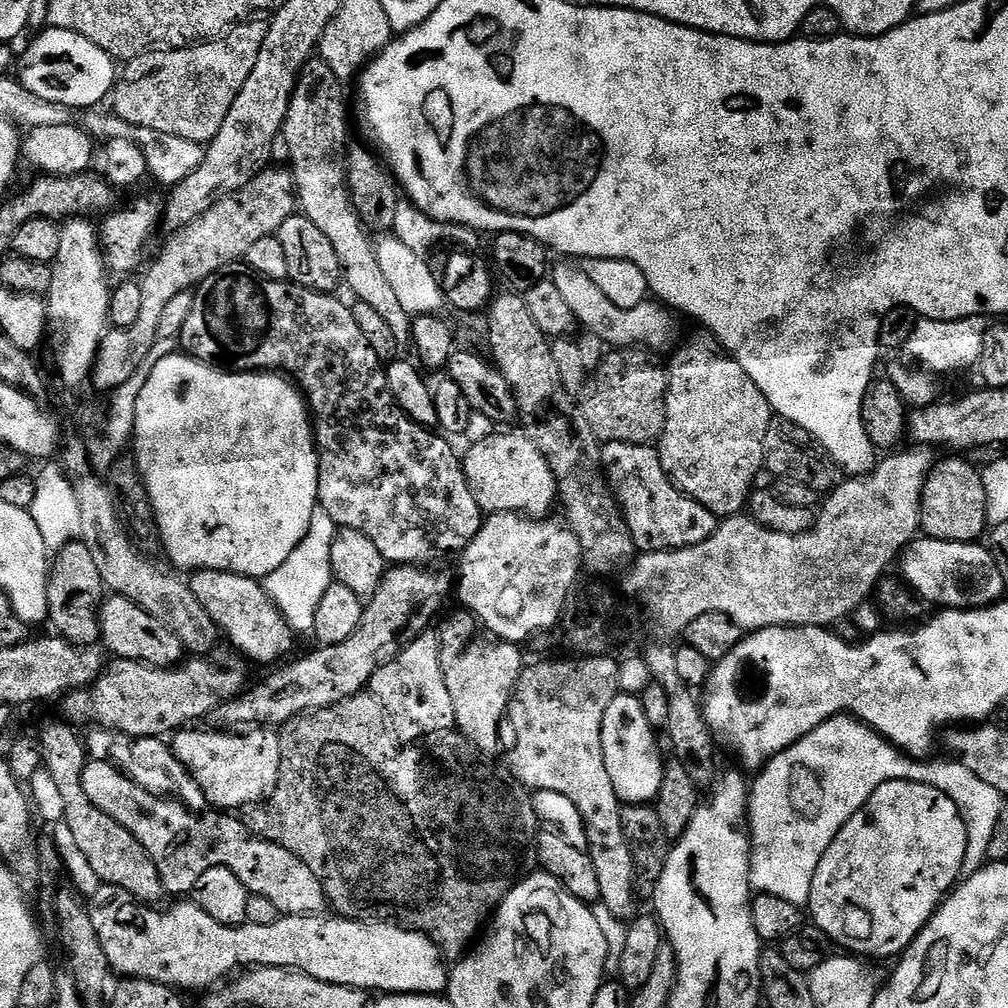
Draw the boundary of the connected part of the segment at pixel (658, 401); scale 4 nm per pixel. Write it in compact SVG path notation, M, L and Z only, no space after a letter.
M612 350L605 355L594 371L594 378L589 379L582 389L582 420L596 439L609 444L610 442L626 442L627 444L651 445L659 441L664 431L664 399L668 389L668 374L663 367L651 364L645 353L640 350Z

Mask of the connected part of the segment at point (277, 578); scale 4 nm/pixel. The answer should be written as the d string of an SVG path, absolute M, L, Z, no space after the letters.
M317 506L314 518L310 518L310 530L306 530L306 538L298 542L294 554L290 554L290 558L286 558L286 562L282 562L278 570L263 577L264 592L276 603L277 610L286 618L293 633L311 633L318 602L322 602L322 594L326 594L326 590L334 582L330 566L330 546L334 546L337 531L334 518L330 518L324 508Z

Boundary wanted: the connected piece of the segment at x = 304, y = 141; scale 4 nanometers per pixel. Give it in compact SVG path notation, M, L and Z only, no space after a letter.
M319 58L306 62L300 71L290 106L286 110L282 144L288 147L288 160L292 176L296 180L296 199L299 211L334 246L338 254L343 283L357 297L359 303L371 306L386 326L394 330L396 339L404 342L412 331L412 320L398 302L394 290L378 266L376 245L369 229L364 227L356 207L352 205L352 195L348 193L348 173L346 157L348 155L348 104L344 101L345 81L340 80L330 66Z

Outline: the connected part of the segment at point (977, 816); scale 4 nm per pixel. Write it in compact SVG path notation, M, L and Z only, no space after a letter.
M847 714L822 722L822 726L806 734L797 744L790 746L785 752L779 752L751 781L748 794L748 826L752 841L750 883L753 889L757 893L774 894L774 898L786 898L786 902L791 904L807 905L818 862L822 862L822 854L826 854L830 842L834 842L842 826L846 826L846 822L850 822L850 818L854 818L854 814L862 810L862 806L868 801L870 794L878 790L878 786L895 780L913 780L934 786L934 790L942 790L942 794L946 794L946 798L950 798L950 802L958 806L962 822L966 822L966 858L962 858L960 880L974 878L974 874L978 874L988 860L990 837L994 834L994 826L998 826L1006 796L1005 793L994 790L994 786L982 782L978 774L966 770L966 766L962 766L959 760L936 759L905 756L874 729L867 728L861 720Z

